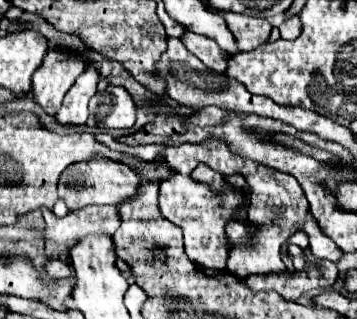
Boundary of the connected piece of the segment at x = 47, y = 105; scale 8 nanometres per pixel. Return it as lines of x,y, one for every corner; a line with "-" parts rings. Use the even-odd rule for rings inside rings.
50,46
46,60
42,60
40,68
32,76
34,100
42,104
48,114
56,114
62,98
82,74
82,68
86,68
84,60
78,60
78,56
62,58
58,48

